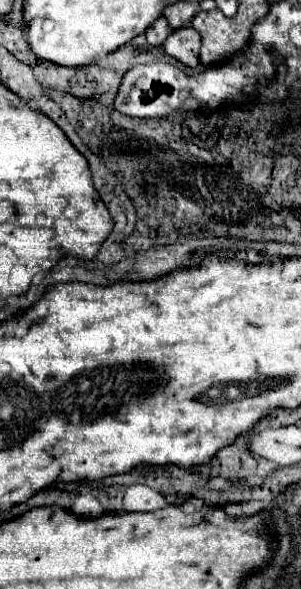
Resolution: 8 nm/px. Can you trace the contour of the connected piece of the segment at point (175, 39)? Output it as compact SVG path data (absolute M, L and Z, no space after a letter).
M183 27L173 31L163 43L165 53L187 67L199 65L199 47L201 47L201 35L193 27Z

